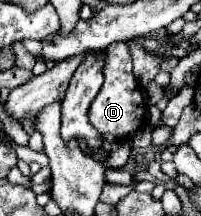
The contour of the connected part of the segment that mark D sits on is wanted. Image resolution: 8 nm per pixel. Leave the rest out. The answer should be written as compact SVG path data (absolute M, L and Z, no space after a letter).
M120 41L116 45L110 45L106 49L106 65L104 65L104 85L96 99L90 105L90 123L100 133L112 133L116 139L128 137L132 131L140 129L146 121L146 99L142 89L138 87L138 81L132 75L132 55L128 49L128 43Z

